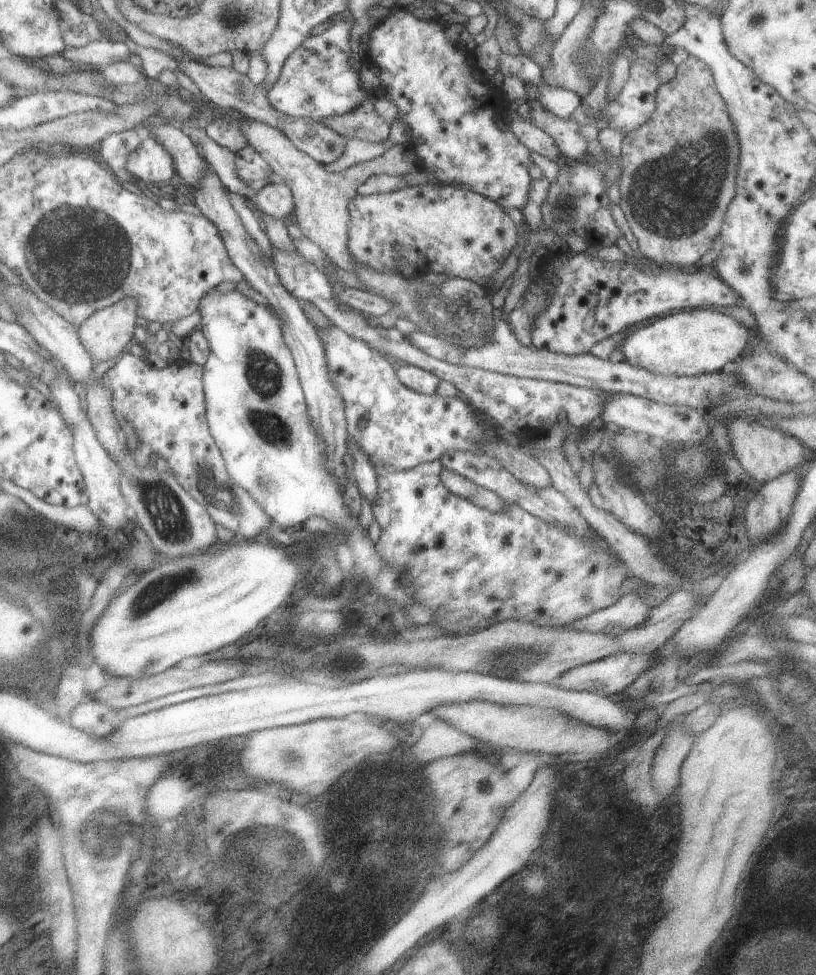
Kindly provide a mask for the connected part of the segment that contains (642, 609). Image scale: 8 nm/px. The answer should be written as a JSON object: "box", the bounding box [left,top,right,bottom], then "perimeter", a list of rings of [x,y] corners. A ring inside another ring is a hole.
{"box":[563,593,650,634],"perimeter":[[[631,593],[626,594],[616,604],[589,616],[578,618],[563,627],[568,630],[576,630],[576,632],[590,632],[592,634],[610,631],[614,628],[618,630],[620,628],[634,628],[634,626],[646,622],[648,612],[650,610],[646,608],[646,604],[638,596],[634,596],[634,593]]]}

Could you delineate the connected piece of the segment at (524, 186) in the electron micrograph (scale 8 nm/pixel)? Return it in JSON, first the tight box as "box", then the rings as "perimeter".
{"box":[363,7,534,211],"perimeter":[[[403,7],[390,9],[390,14],[384,18],[384,21],[378,23],[374,27],[374,30],[368,34],[368,46],[366,46],[365,59],[363,59],[363,61],[373,64],[373,66],[379,70],[380,90],[382,90],[383,98],[386,98],[386,94],[390,96],[390,102],[397,108],[398,117],[396,119],[406,123],[410,128],[410,141],[408,144],[414,146],[414,154],[418,156],[418,166],[422,166],[422,168],[426,168],[426,170],[430,170],[430,172],[432,172],[432,168],[438,170],[438,172],[436,172],[436,180],[442,182],[442,184],[450,184],[450,182],[456,178],[456,180],[462,180],[462,182],[466,182],[468,186],[472,186],[474,192],[478,192],[478,194],[490,198],[490,200],[494,200],[494,202],[506,208],[506,211],[510,208],[523,211],[524,206],[530,202],[530,188],[532,188],[530,184],[532,184],[532,178],[529,169],[534,165],[534,161],[532,156],[530,156],[530,150],[518,140],[511,129],[502,130],[502,128],[499,127],[499,121],[502,120],[505,114],[504,111],[508,108],[506,107],[506,100],[504,98],[505,94],[501,89],[497,89],[496,84],[492,82],[491,78],[488,78],[476,65],[472,50],[465,48],[460,42],[448,40],[446,28],[444,28],[440,22],[436,22],[436,20],[420,20],[420,18],[416,18],[414,14],[410,14],[410,12],[407,12]]]}

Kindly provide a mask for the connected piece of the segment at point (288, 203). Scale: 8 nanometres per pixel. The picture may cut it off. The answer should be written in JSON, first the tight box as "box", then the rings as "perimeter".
{"box":[254,176,294,222],"perimeter":[[[275,176],[276,182],[270,186],[264,186],[254,195],[255,206],[258,210],[270,218],[278,218],[278,222],[285,220],[289,222],[288,217],[293,216],[294,200],[292,190],[286,182],[282,182]]]}

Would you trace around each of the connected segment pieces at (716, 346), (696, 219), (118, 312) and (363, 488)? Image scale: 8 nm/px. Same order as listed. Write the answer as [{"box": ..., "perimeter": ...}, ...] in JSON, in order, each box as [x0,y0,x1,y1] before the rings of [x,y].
[{"box":[617,308,748,376],"perimeter":[[[700,308],[700,310],[680,310],[676,314],[662,316],[640,330],[633,329],[617,345],[617,349],[623,354],[622,362],[628,362],[630,366],[646,368],[654,374],[700,376],[700,374],[720,372],[728,362],[736,362],[738,357],[747,351],[746,346],[748,346],[748,328],[740,320],[736,320],[730,314],[722,314],[717,308]]]},{"box":[620,56,738,269],"perimeter":[[[690,56],[688,60],[684,60],[682,64],[677,66],[678,72],[672,80],[665,80],[658,90],[657,94],[657,106],[654,110],[654,114],[648,118],[648,122],[630,132],[628,136],[625,136],[622,142],[622,162],[623,162],[623,172],[620,179],[620,194],[622,199],[620,200],[620,206],[624,215],[626,215],[626,220],[628,221],[628,226],[632,229],[634,235],[641,238],[638,243],[638,250],[642,256],[651,259],[656,264],[661,266],[663,263],[678,264],[678,266],[683,266],[684,269],[696,269],[696,266],[700,264],[700,261],[704,254],[710,251],[712,248],[716,247],[718,244],[720,230],[722,230],[722,220],[724,220],[724,214],[730,206],[730,202],[734,200],[736,195],[736,172],[738,172],[738,138],[736,138],[736,132],[734,132],[734,124],[728,116],[728,108],[722,100],[722,96],[717,92],[716,84],[712,76],[710,68],[704,64],[704,62],[699,61],[698,58],[692,58]]]},{"box":[80,297,139,365],"perimeter":[[[133,297],[120,298],[111,306],[94,312],[82,326],[80,326],[80,342],[90,352],[92,360],[98,364],[109,365],[118,359],[125,351],[126,346],[139,331],[138,300]]]},{"box":[346,436,380,505],"perimeter":[[[347,436],[346,448],[347,454],[349,454],[353,462],[350,470],[352,476],[355,477],[358,490],[368,499],[369,503],[375,505],[380,491],[377,474],[371,465],[370,459],[360,451],[356,440],[349,436]]]}]

